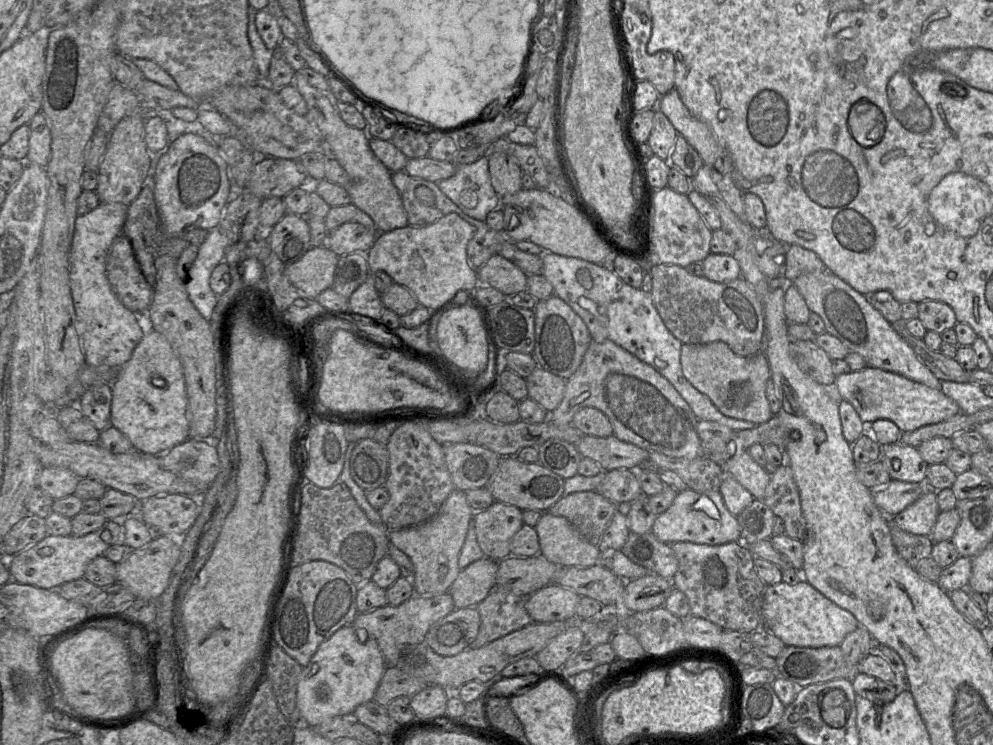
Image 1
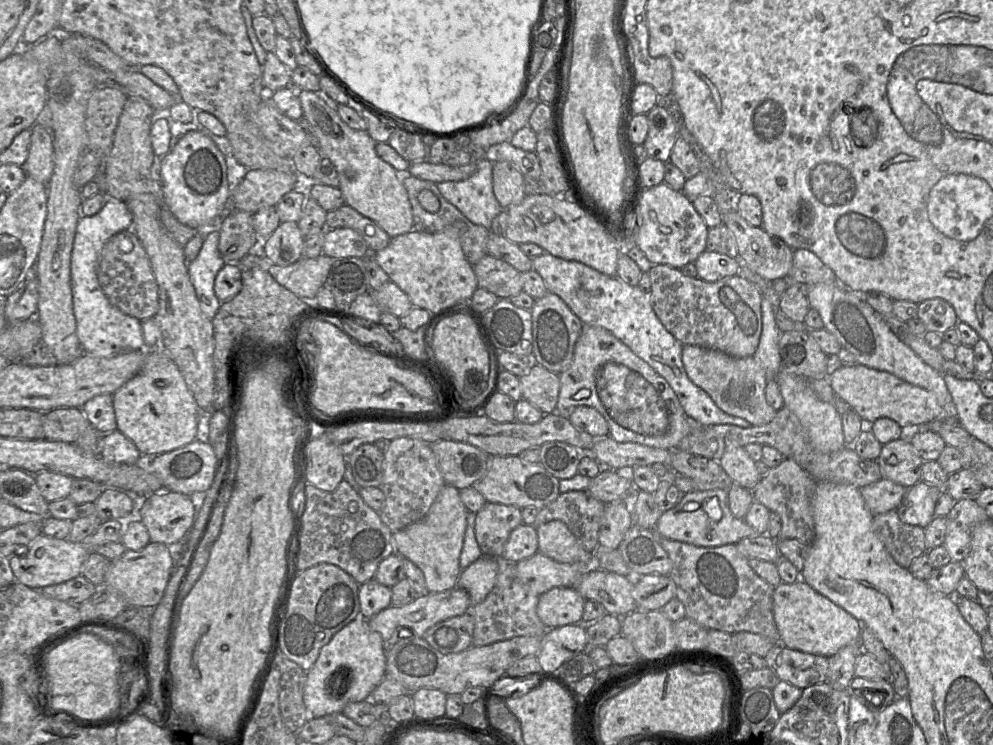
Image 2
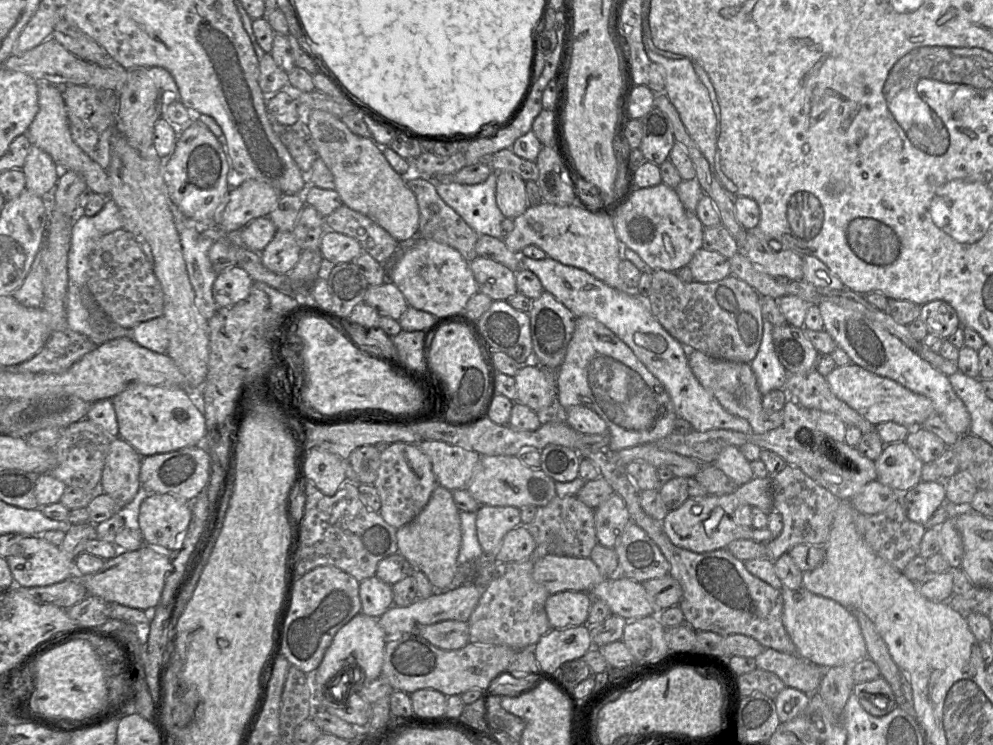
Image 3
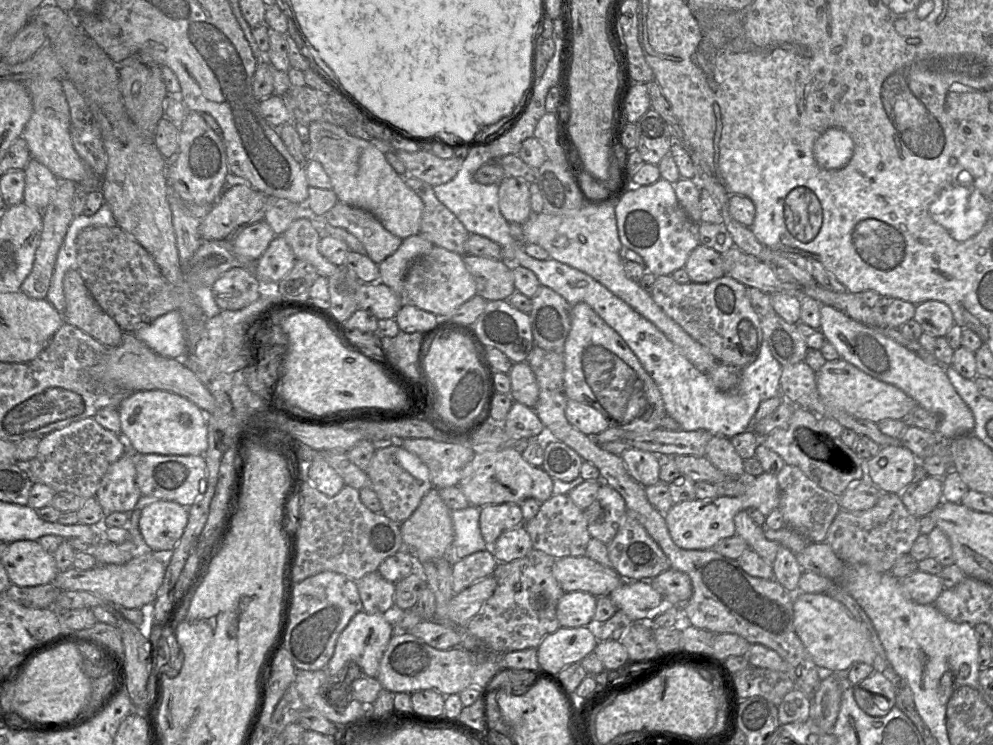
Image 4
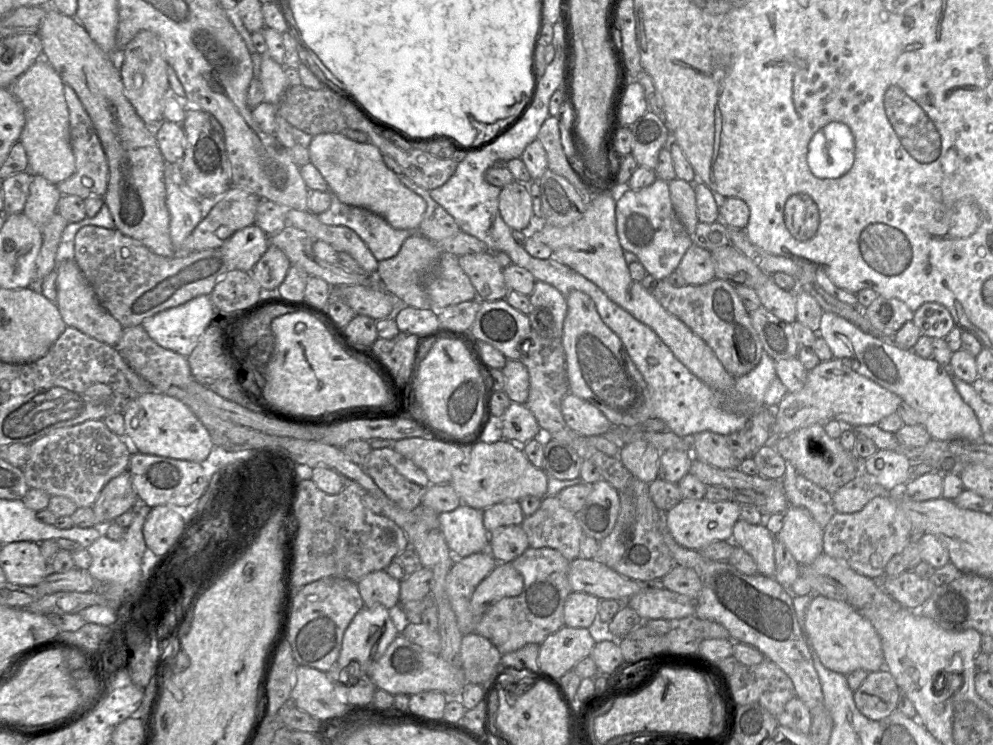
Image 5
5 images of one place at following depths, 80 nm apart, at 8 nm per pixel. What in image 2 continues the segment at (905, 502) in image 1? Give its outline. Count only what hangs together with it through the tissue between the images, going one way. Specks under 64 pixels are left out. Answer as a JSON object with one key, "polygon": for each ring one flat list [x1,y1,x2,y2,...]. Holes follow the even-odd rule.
{"polygon":[[889,479,881,480,860,489,865,505,873,514,883,514,896,510,908,488]]}

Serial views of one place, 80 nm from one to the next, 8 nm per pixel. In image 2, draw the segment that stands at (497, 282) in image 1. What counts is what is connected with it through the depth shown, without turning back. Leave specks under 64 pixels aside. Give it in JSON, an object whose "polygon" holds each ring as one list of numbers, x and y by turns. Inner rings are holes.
{"polygon":[[486,254,475,265,478,287,495,294,499,299,510,299,522,289,521,273,509,263]]}

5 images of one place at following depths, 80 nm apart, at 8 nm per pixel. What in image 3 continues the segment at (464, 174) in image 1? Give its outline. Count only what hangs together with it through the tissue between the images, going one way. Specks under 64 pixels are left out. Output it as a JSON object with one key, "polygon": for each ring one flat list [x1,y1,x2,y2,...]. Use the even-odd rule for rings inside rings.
{"polygon":[[492,171,482,183,467,185,437,182,440,197,453,208,478,234,501,238,501,223,505,219,496,203,498,173]]}

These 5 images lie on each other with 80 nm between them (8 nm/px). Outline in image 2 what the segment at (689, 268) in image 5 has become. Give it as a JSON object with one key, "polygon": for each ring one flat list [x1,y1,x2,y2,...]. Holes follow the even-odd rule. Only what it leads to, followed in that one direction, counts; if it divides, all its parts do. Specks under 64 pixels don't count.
{"polygon":[[703,251,694,263,698,277,707,282,715,282,739,273,738,258,731,258,716,251]]}

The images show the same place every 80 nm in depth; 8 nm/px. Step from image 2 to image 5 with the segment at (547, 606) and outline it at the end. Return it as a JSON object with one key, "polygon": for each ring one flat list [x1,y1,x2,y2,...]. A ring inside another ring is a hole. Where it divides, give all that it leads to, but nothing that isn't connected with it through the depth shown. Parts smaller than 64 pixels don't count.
{"polygon":[[571,592,564,605,564,623,572,628,597,627,599,601,584,592]]}

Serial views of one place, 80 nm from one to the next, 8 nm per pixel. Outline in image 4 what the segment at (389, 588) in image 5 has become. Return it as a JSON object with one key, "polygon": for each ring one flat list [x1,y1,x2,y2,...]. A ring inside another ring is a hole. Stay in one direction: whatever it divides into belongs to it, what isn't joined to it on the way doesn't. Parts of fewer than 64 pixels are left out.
{"polygon":[[377,571,357,581,363,609,369,614,394,614,395,583,389,582]]}

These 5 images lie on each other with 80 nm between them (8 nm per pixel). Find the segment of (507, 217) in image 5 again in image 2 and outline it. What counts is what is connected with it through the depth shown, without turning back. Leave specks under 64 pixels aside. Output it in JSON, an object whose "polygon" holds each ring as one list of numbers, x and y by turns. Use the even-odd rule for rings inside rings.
{"polygon":[[495,161,492,169,493,191,503,209,520,204,525,198,524,176,511,163]]}

